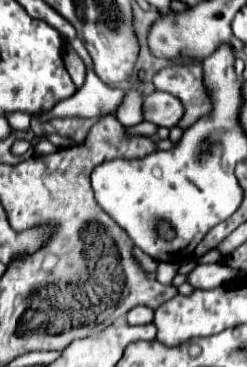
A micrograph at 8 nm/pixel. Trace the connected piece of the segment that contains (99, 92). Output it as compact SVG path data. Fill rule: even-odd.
M75 46L75 48L77 52L81 52L79 56L83 58L87 68L85 84L73 96L61 100L53 110L37 114L35 118L42 122L47 122L51 118L95 118L95 116L111 114L113 104L117 106L123 100L123 90L109 88L97 78L95 72L91 72L91 58L85 52L85 48L83 46Z

